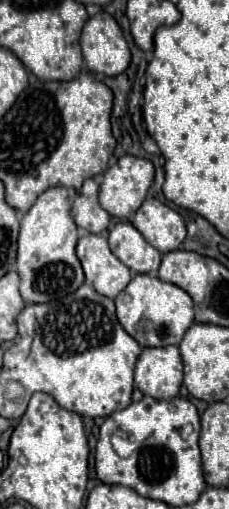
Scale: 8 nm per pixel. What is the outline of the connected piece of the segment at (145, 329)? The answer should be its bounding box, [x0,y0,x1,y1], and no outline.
[115,274,193,348]

